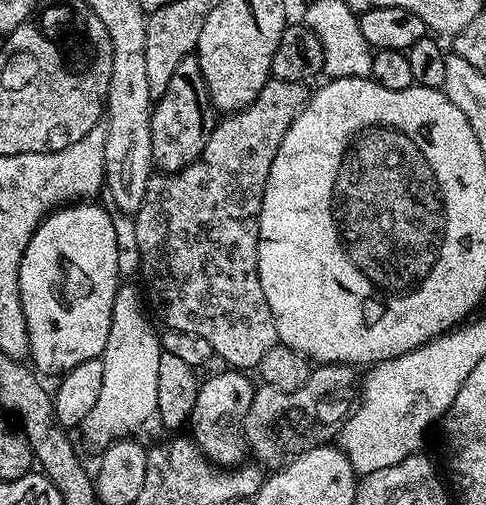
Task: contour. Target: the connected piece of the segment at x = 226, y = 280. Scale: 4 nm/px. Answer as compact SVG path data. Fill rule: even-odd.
M271 79L266 86L252 99L252 103L245 109L236 113L225 114L215 124L212 135L208 135L208 143L204 143L204 151L188 167L184 167L179 173L155 172L148 183L148 191L144 191L144 203L140 211L134 217L136 242L139 243L140 259L142 266L140 277L146 280L150 288L150 301L158 312L157 320L163 321L166 329L176 331L188 331L196 335L204 335L210 346L214 348L215 354L223 357L227 366L239 371L257 370L260 359L272 351L272 347L279 344L278 332L276 331L276 319L272 315L272 307L268 307L268 299L264 299L264 287L260 287L260 275L258 274L258 236L260 235L260 211L262 200L266 190L266 180L272 171L272 159L276 159L276 151L280 143L284 143L284 135L288 135L288 127L302 114L302 108L310 102L311 90L300 81L285 81L284 79Z

